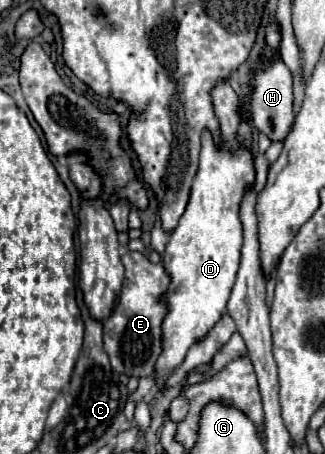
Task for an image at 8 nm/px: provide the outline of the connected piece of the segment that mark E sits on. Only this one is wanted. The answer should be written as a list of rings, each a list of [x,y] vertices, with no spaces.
[[[139,251],[123,253],[121,263],[125,267],[125,279],[111,315],[103,321],[103,345],[117,373],[147,377],[153,373],[155,359],[161,351],[161,321],[165,317],[165,307],[159,303],[159,295],[167,289],[169,277],[161,263],[153,265]]]

